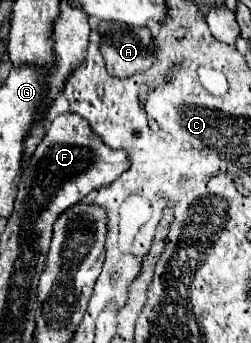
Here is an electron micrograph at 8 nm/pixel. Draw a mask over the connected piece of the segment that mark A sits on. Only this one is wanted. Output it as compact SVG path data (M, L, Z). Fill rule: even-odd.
M100 21L100 51L106 69L114 77L130 77L152 67L154 41L146 27L130 27L118 21Z

